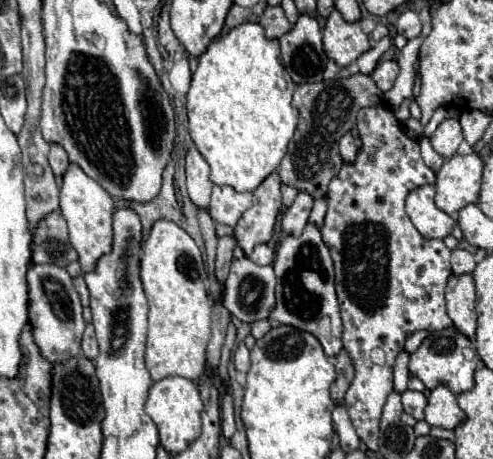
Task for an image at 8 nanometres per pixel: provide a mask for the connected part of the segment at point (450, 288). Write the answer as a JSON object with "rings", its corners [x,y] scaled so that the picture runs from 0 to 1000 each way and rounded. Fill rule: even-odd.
{"rings":[[[955,597],[915,601],[903,627],[907,649],[907,684],[919,697],[919,710],[951,741],[963,741],[968,719],[968,645],[963,645],[963,614]]]}

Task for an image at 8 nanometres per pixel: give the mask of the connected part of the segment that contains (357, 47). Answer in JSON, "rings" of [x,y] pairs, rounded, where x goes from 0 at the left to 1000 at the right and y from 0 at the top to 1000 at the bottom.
{"rings":[[[675,22],[663,39],[663,57],[655,65],[655,105],[667,126],[675,126],[688,144],[708,144],[720,135],[736,113],[748,109],[748,78],[732,65],[728,48],[704,48],[688,22]]]}

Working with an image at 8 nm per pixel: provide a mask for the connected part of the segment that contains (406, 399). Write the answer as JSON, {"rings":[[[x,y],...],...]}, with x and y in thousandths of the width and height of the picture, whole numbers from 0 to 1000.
{"rings":[[[822,850],[813,858],[813,876],[826,902],[834,902],[842,915],[858,915],[858,893],[866,885],[866,867],[858,854],[838,854],[838,850]]]}

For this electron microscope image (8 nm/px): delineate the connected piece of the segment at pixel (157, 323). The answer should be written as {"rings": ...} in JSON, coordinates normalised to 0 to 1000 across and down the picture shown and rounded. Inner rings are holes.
{"rings":[[[318,479],[290,527],[286,540],[286,619],[294,645],[302,654],[302,728],[298,728],[298,771],[294,797],[310,828],[327,828],[339,819],[371,819],[383,828],[400,828],[416,802],[416,758],[428,736],[428,649],[416,632],[416,580],[408,566],[408,549],[391,519],[363,497],[347,479]]]}

